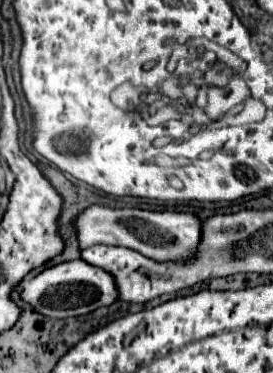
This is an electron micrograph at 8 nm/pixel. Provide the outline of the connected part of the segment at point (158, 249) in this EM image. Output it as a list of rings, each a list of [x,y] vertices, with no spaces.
[[[91,205],[83,209],[73,221],[79,249],[87,249],[103,243],[103,245],[115,245],[115,247],[129,247],[133,251],[139,251],[159,261],[189,257],[199,243],[199,227],[201,227],[201,221],[191,213],[111,209],[105,205]]]

